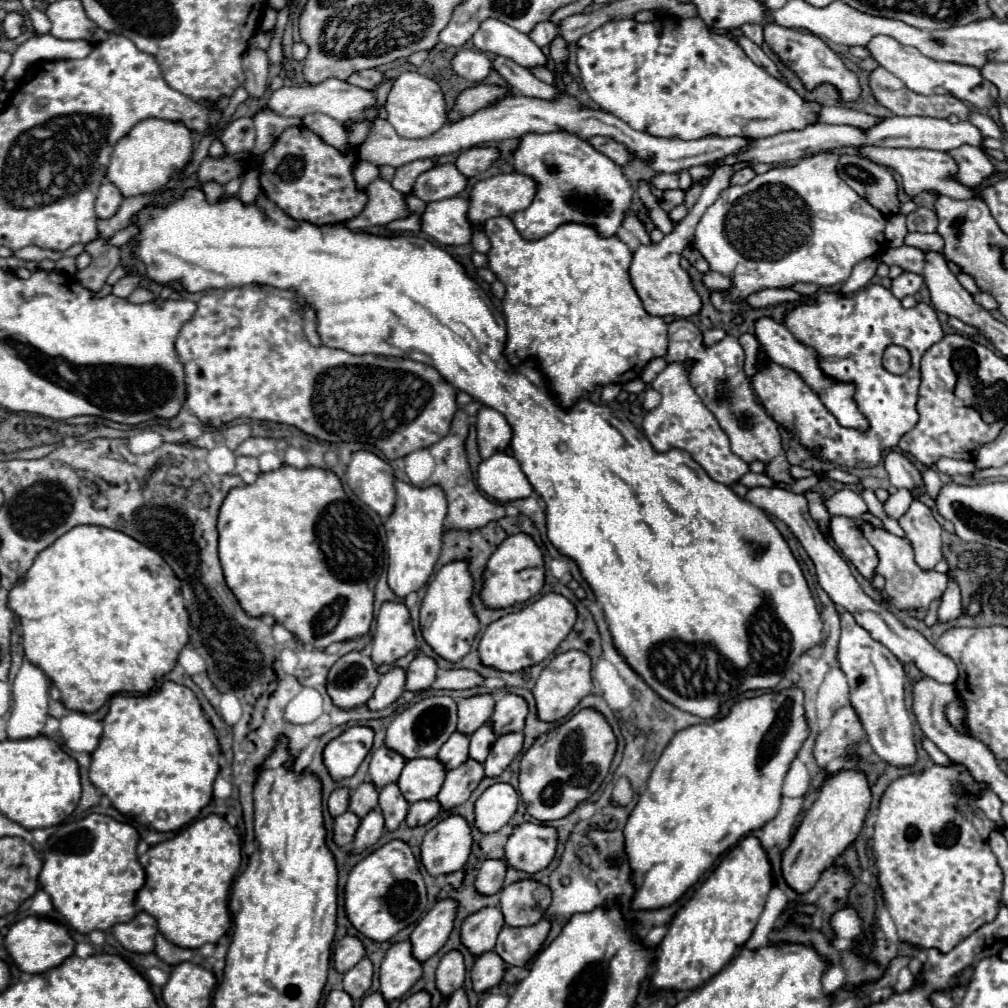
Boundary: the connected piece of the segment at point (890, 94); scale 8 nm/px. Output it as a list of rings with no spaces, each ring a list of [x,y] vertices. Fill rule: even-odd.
[[[880,66],[870,72],[870,90],[874,98],[896,116],[948,118],[950,114],[956,114],[960,120],[968,120],[970,114],[966,104],[954,96],[920,96],[908,90],[900,78]]]

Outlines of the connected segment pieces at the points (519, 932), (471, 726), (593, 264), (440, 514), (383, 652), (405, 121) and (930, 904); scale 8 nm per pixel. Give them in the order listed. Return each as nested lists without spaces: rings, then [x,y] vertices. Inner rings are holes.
[[[546,918],[532,926],[524,928],[508,928],[504,926],[498,934],[498,942],[494,952],[504,958],[510,966],[526,966],[528,960],[540,950],[546,936],[550,932],[550,924]]]
[[[476,694],[458,702],[458,730],[464,734],[476,732],[490,716],[494,708],[492,694]]]
[[[510,216],[486,220],[484,232],[492,242],[488,252],[490,270],[506,286],[506,356],[516,366],[536,354],[540,370],[546,374],[550,390],[562,406],[574,404],[584,390],[590,392],[596,384],[626,384],[640,378],[652,358],[666,354],[668,324],[660,316],[652,316],[644,310],[628,274],[632,250],[618,236],[596,236],[596,228],[588,228],[586,224],[562,224],[540,240],[524,240]]]
[[[396,480],[396,506],[388,516],[384,528],[388,534],[388,584],[400,596],[408,596],[414,590],[420,590],[434,572],[434,564],[440,556],[444,518],[448,514],[446,496],[442,488],[426,486],[418,488],[408,482]]]
[[[384,602],[378,618],[372,642],[372,660],[376,666],[394,664],[416,646],[414,626],[410,610],[404,602]]]
[[[402,72],[386,100],[388,110],[388,122],[396,128],[396,132],[404,138],[426,138],[436,134],[446,122],[448,122],[448,108],[446,98],[440,90],[440,86],[418,72]]]
[[[952,762],[948,766],[934,764],[918,774],[906,774],[894,780],[882,794],[872,848],[876,852],[882,896],[898,928],[900,940],[912,946],[948,952],[982,924],[996,918],[998,902],[1002,898],[1002,870],[988,844],[978,836],[970,820],[972,812],[964,812],[958,806],[962,798],[966,804],[974,802],[984,790],[988,790],[988,784],[976,782],[964,764]]]

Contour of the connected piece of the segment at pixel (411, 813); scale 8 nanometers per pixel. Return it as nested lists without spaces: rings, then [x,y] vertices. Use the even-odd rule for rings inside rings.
[[[436,798],[434,800],[420,800],[416,804],[410,804],[406,824],[408,826],[422,826],[422,824],[430,822],[440,810],[442,810],[442,806]]]

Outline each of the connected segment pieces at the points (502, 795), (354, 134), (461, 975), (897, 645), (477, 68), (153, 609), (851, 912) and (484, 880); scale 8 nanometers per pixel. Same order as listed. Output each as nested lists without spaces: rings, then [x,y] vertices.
[[[496,782],[476,800],[476,826],[482,834],[490,834],[508,824],[518,808],[518,794],[512,784]]]
[[[360,120],[356,124],[350,124],[346,130],[348,130],[348,142],[352,146],[360,146],[364,142],[364,136],[368,134],[368,128],[372,128],[372,122],[370,120]]]
[[[450,950],[438,964],[436,970],[436,986],[444,996],[450,996],[454,990],[458,990],[464,984],[466,978],[466,966],[464,956],[458,950]]]
[[[756,486],[756,488],[748,488],[746,500],[752,502],[754,506],[766,510],[768,514],[774,514],[776,518],[780,518],[794,532],[794,536],[800,540],[800,544],[804,546],[804,550],[808,552],[808,556],[812,558],[812,562],[816,566],[816,576],[818,576],[820,586],[824,588],[824,592],[830,596],[830,600],[836,604],[836,608],[840,612],[850,612],[856,618],[856,622],[866,632],[870,632],[870,636],[874,640],[882,642],[900,662],[914,662],[924,676],[930,676],[938,682],[946,682],[946,684],[956,682],[958,670],[956,670],[956,664],[948,656],[938,652],[920,632],[916,632],[914,628],[906,628],[896,618],[896,614],[892,614],[886,606],[874,602],[870,596],[866,596],[862,592],[860,584],[856,582],[856,578],[850,572],[850,566],[842,560],[840,552],[824,538],[824,534],[818,530],[816,522],[808,514],[808,502],[802,494],[796,494],[796,492],[792,492],[788,488],[782,488],[782,486],[768,486],[768,488],[766,486]]]
[[[460,50],[452,60],[452,68],[456,74],[460,74],[472,82],[482,82],[492,72],[492,62],[488,60],[488,56],[484,52]]]
[[[76,526],[70,532],[66,532],[64,536],[60,536],[52,546],[48,546],[46,550],[42,550],[36,556],[36,560],[34,560],[32,568],[26,572],[26,576],[10,590],[8,606],[12,612],[16,612],[16,616],[20,620],[22,646],[24,646],[26,660],[30,660],[42,672],[46,672],[46,676],[52,680],[52,684],[60,690],[60,700],[64,702],[66,708],[86,712],[86,714],[96,712],[110,696],[114,696],[114,692],[138,692],[138,694],[150,692],[154,688],[154,684],[176,666],[180,650],[188,644],[190,620],[188,620],[188,612],[186,612],[184,598],[180,592],[178,576],[174,574],[174,570],[168,564],[164,564],[164,560],[158,552],[150,550],[148,546],[130,538],[128,534],[124,534],[120,530],[112,530],[112,528]]]
[[[854,908],[840,910],[832,916],[832,928],[836,930],[838,938],[852,938],[852,940],[860,938],[860,934],[862,934],[860,924],[862,924],[862,920]]]
[[[494,858],[494,860],[486,860],[478,872],[476,878],[476,890],[480,894],[496,894],[502,890],[504,884],[504,876],[506,876],[506,860]]]

